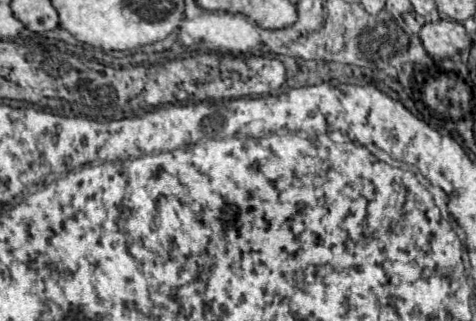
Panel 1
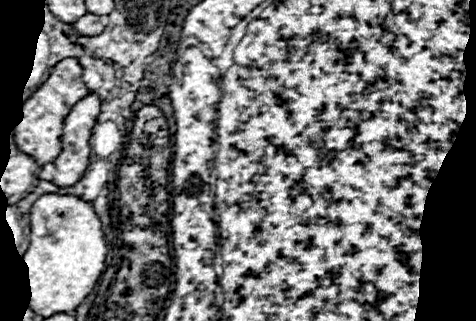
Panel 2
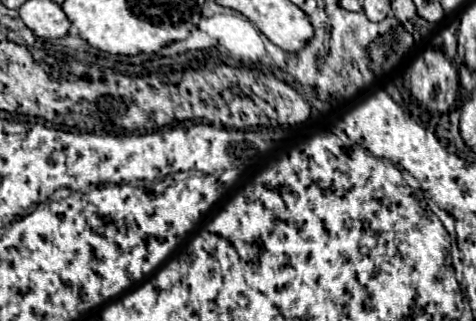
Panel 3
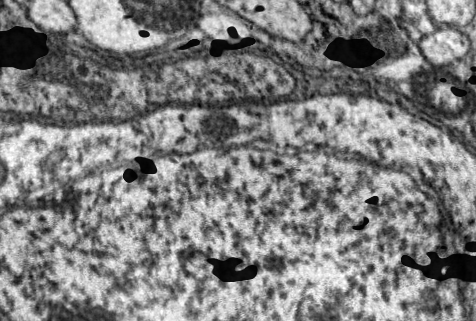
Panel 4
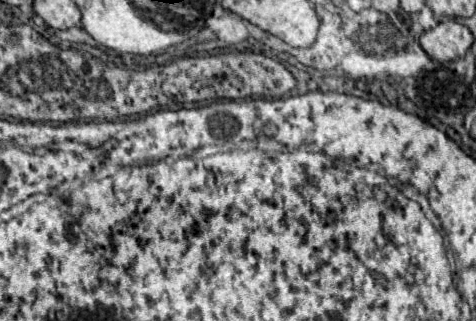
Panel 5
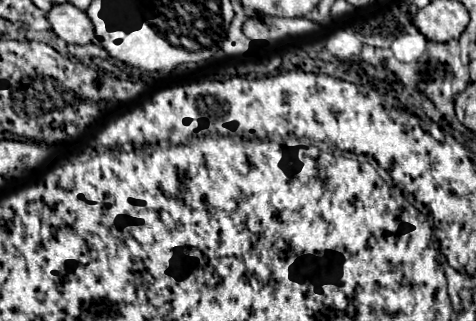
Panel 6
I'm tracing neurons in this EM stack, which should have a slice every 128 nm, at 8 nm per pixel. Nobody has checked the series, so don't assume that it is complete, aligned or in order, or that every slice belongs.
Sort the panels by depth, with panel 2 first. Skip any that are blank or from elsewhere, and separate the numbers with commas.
2, 1, 3, 4, 5, 6

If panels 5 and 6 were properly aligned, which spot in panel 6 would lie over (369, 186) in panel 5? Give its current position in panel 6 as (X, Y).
(365, 172)

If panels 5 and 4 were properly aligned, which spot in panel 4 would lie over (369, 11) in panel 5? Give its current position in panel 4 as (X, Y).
(369, 14)

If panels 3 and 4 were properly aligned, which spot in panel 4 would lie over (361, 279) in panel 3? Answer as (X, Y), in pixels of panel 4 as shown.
(373, 291)

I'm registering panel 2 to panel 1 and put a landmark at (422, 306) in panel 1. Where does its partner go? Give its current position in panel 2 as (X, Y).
(413, 0)

